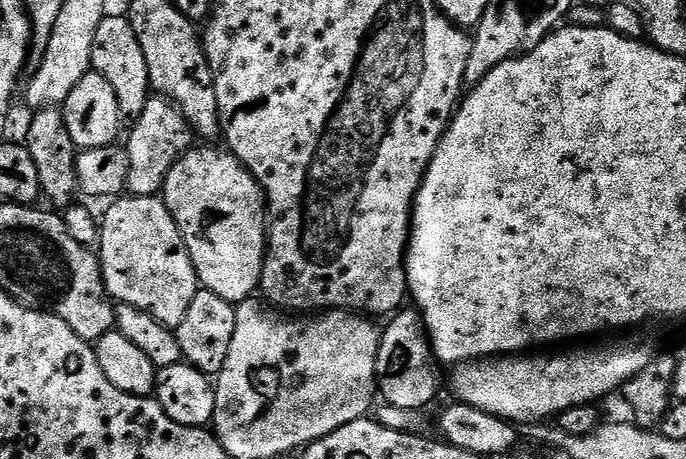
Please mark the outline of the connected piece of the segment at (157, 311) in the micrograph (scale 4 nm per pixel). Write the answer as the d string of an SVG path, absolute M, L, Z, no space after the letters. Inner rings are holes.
M128 194L123 198L113 199L109 204L112 205L109 206L104 220L102 216L98 245L100 269L104 275L104 285L108 287L109 296L120 304L138 306L138 310L149 312L155 320L160 320L169 326L180 324L182 318L186 318L186 310L190 310L190 302L198 291L198 281L192 259L186 250L186 242L174 222L170 210L159 195L134 196Z

